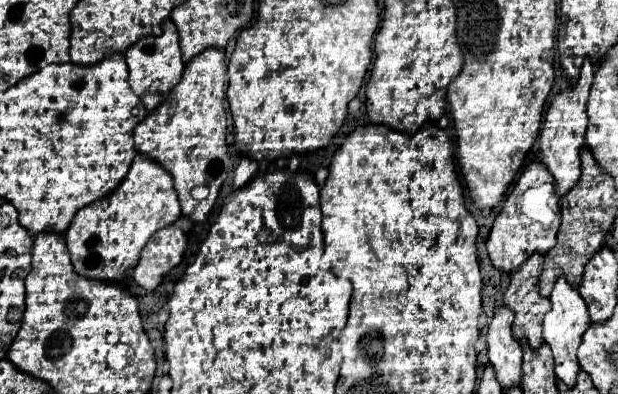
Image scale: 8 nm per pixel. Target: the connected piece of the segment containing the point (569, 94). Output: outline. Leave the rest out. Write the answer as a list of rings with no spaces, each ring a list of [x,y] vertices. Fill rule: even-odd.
[[[584,59],[578,83],[574,87],[568,87],[560,95],[556,95],[544,117],[544,125],[540,131],[542,163],[546,165],[546,169],[552,173],[556,181],[558,197],[566,195],[566,191],[570,191],[580,179],[580,151],[584,147],[584,133],[588,127],[586,101],[588,101],[588,91],[592,87],[592,81],[594,81],[594,65],[590,59]]]

